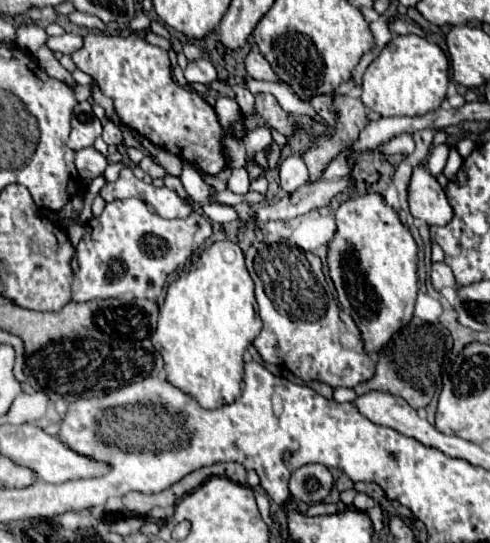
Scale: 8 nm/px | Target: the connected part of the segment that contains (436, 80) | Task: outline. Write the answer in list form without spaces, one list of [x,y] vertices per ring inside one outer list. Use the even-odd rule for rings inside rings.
[[[397,35],[391,39],[381,53],[371,61],[363,75],[363,103],[367,109],[381,113],[383,117],[393,115],[423,115],[439,109],[445,99],[449,85],[449,59],[445,51],[429,43],[427,38],[417,35]]]

